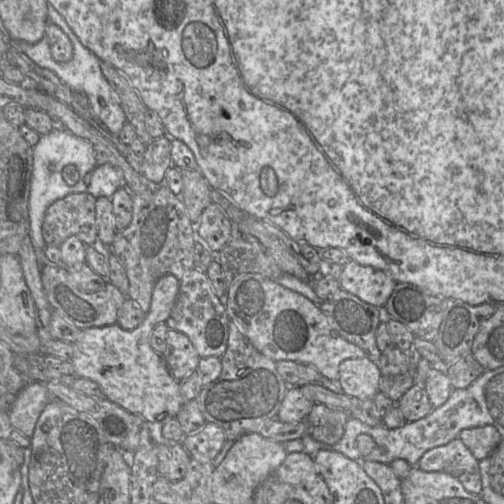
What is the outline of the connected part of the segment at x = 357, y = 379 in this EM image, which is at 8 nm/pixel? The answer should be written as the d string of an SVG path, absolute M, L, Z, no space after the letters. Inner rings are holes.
M367 357L346 359L339 366L338 382L343 394L368 399L379 392L381 375L378 364Z

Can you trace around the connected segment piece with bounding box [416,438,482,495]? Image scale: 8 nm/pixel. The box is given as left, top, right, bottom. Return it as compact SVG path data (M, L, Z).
M456 438L425 452L416 467L426 472L448 473L457 478L468 492L480 495L482 482L478 463L463 442Z

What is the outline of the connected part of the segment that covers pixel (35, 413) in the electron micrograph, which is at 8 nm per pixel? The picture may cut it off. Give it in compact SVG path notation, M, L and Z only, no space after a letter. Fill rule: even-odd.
M29 382L17 395L10 410L10 422L21 434L31 438L38 417L50 401L46 383Z

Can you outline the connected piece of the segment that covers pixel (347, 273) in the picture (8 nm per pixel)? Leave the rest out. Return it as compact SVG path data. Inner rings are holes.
M348 260L338 279L341 289L382 309L391 295L395 281L386 272Z

